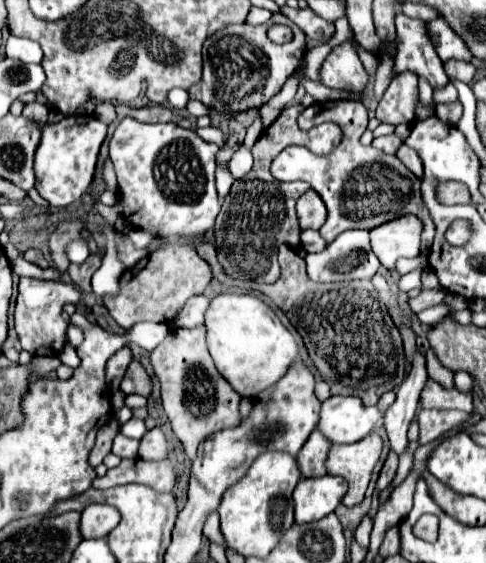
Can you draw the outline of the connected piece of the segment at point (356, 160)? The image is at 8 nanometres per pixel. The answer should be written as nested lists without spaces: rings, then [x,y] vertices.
[[[319,101],[303,109],[299,129],[311,129],[323,121],[335,121],[343,129],[341,145],[329,155],[315,155],[300,146],[286,147],[272,161],[270,172],[277,181],[307,181],[327,207],[327,221],[319,229],[327,243],[347,229],[373,229],[397,217],[415,215],[423,221],[423,247],[433,245],[435,223],[421,197],[419,179],[395,157],[375,147],[361,145],[361,133],[367,129],[367,109],[361,101]]]

